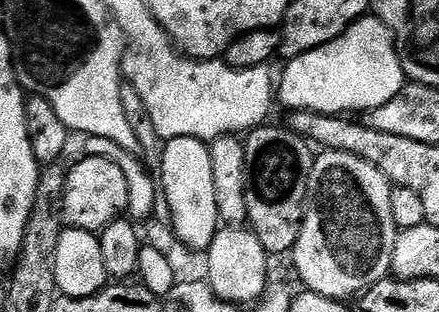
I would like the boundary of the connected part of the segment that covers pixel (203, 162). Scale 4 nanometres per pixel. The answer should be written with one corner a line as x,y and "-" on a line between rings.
175,138
164,143
159,182
169,206
169,222
176,239
197,251
209,248
219,229
219,211
214,197
210,147
199,139

